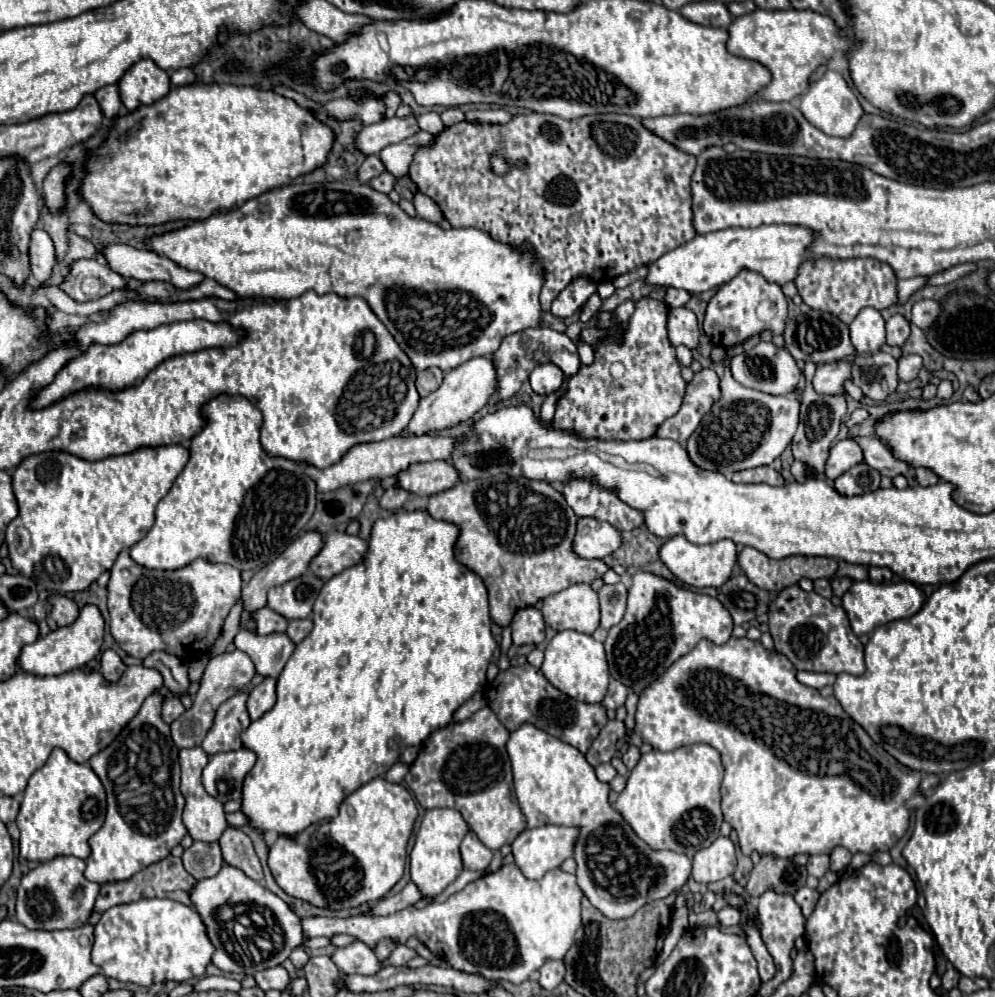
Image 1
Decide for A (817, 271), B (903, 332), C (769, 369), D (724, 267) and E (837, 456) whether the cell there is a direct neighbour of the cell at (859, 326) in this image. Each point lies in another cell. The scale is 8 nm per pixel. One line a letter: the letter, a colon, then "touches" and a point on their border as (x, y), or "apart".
A: touches (862, 309)
B: touches (884, 331)
C: apart
D: apart
E: apart

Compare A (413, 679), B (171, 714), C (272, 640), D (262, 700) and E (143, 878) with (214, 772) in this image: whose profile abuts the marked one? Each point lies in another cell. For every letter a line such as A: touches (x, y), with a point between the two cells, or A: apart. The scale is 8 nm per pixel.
A: touches (249, 770)
B: apart
C: apart
D: apart
E: apart

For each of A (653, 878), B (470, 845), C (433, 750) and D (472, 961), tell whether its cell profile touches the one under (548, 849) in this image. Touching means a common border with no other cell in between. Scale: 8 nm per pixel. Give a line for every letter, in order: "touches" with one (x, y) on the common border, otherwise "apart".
A: touches (562, 825)
B: apart
C: touches (519, 834)
D: touches (528, 877)

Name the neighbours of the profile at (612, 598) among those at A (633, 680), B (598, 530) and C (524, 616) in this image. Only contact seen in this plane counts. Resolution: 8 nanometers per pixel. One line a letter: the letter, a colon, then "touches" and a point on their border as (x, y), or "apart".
A: touches (625, 608)
B: apart
C: apart

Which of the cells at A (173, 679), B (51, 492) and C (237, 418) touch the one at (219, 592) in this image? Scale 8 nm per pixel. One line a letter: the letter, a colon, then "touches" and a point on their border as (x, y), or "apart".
A: touches (167, 653)
B: touches (117, 557)
C: touches (184, 565)

